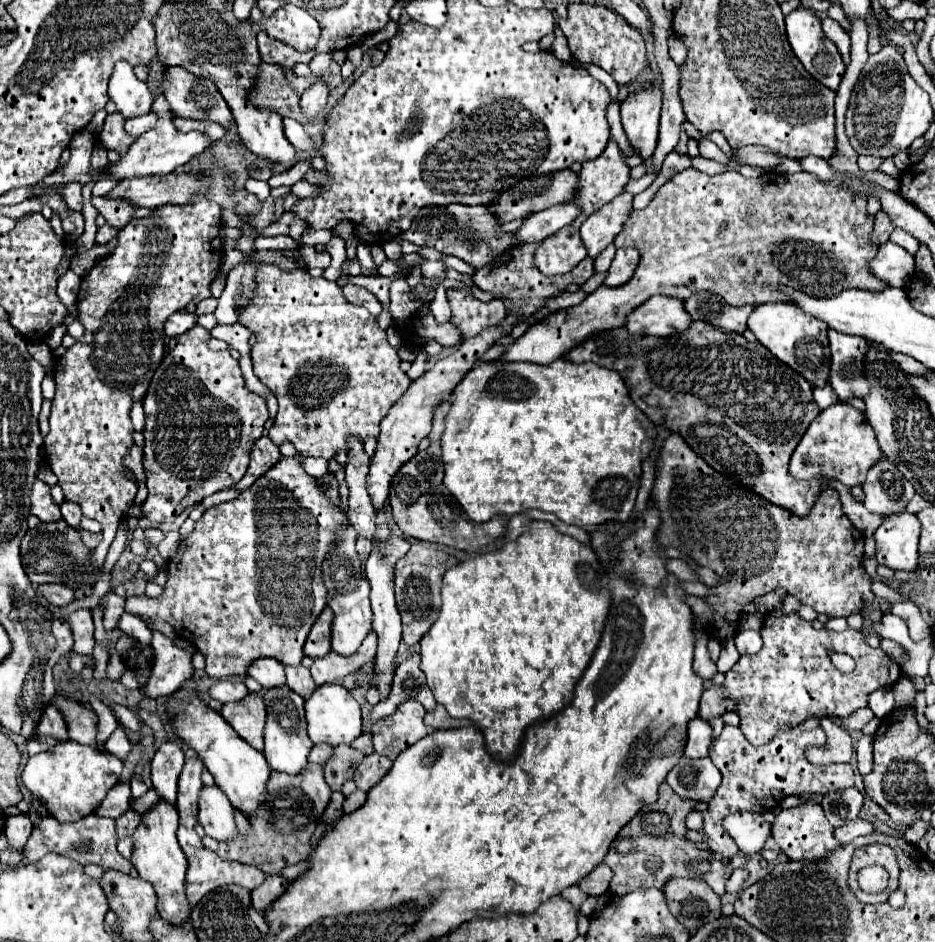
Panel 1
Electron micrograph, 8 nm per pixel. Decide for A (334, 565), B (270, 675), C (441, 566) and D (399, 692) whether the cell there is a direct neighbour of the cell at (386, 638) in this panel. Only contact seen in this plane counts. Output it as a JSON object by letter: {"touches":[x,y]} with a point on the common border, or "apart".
{"A":{"touches":[369,594]},"B":"apart","C":{"touches":[394,592]},"D":{"touches":[390,685]}}

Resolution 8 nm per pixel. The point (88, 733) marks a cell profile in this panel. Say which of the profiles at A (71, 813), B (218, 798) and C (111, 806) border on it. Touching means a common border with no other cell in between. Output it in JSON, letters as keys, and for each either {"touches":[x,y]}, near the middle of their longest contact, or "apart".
{"A":{"touches":[81,743]},"B":"apart","C":"apart"}

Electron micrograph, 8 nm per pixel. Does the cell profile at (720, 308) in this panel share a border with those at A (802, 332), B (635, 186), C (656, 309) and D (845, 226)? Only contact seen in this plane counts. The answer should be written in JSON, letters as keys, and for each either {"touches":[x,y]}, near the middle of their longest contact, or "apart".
{"A":{"touches":[749,316]},"B":"apart","C":{"touches":[687,311]},"D":{"touches":[721,297]}}

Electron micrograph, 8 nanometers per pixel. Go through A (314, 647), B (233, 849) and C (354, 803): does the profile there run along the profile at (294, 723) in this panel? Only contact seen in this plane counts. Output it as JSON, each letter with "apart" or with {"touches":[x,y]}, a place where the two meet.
{"A":"apart","B":{"touches":[289,773]},"C":"apart"}

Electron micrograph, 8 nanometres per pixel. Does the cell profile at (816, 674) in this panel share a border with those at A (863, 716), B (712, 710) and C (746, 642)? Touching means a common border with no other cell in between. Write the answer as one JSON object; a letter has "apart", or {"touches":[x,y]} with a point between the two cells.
{"A":{"touches":[854,711]},"B":{"touches":[728,697]},"C":{"touches":[759,650]}}

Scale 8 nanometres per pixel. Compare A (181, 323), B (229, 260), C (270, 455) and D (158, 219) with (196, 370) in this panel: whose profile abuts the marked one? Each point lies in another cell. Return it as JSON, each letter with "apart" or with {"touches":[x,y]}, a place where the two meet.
{"A":{"touches":[187,330]},"B":"apart","C":{"touches":[249,459]},"D":{"touches":[153,376]}}

